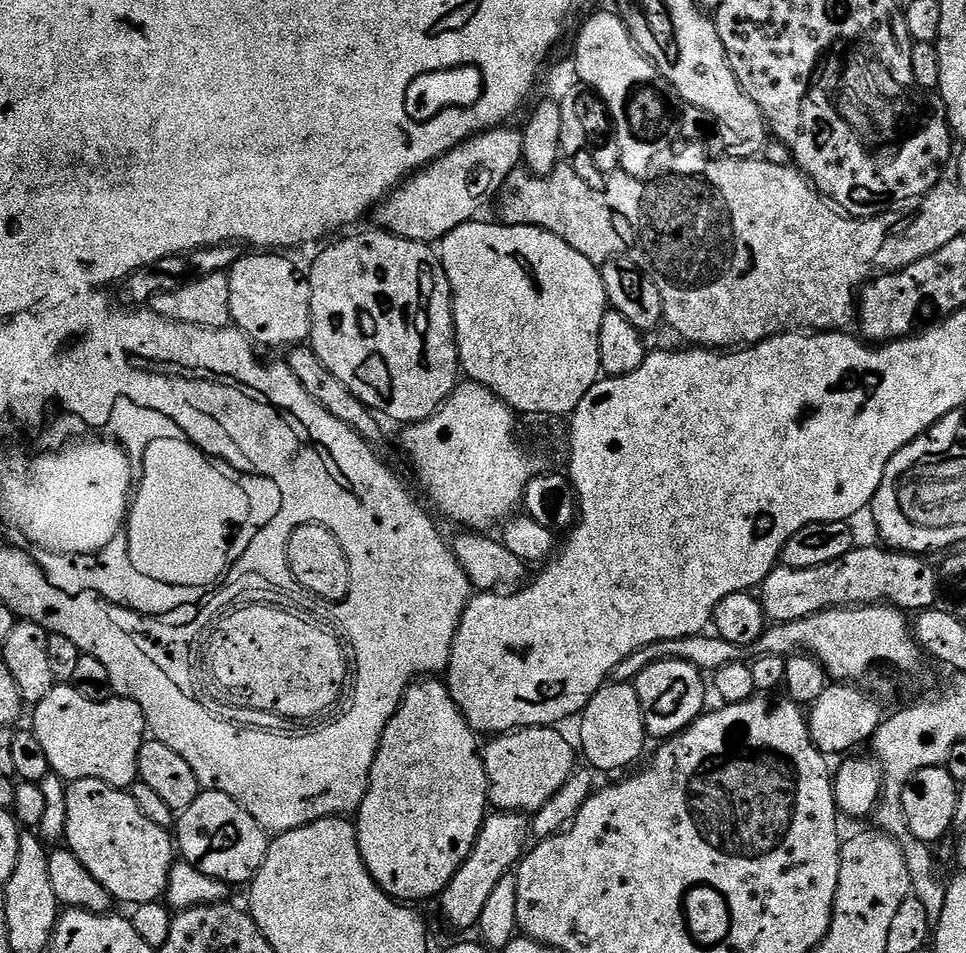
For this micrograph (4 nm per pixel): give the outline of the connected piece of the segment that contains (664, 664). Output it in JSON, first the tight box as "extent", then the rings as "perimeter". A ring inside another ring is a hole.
{"extent":[634,660,706,737],"perimeter":[[[659,660],[646,666],[646,670],[636,672],[634,683],[644,715],[644,731],[649,737],[679,736],[705,711],[704,684],[706,688],[706,680],[700,669],[695,668],[690,662]]]}

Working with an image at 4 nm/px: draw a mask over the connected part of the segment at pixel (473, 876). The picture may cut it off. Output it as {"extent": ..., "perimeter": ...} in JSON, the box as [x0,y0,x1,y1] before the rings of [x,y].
{"extent":[438,810,529,932],"perimeter":[[[496,810],[485,815],[472,852],[438,897],[440,912],[450,927],[464,932],[467,928],[475,929],[479,925],[482,910],[486,910],[486,902],[490,899],[494,886],[509,876],[525,855],[524,839],[529,839],[529,824],[529,817],[518,812]]]}

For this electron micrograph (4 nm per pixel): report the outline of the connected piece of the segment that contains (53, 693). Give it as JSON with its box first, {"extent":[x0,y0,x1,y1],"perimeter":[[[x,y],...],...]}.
{"extent":[30,686,146,789],"perimeter":[[[57,686],[42,698],[42,702],[34,705],[30,731],[38,738],[38,742],[46,753],[46,762],[55,775],[65,782],[94,778],[106,782],[115,788],[131,789],[138,780],[138,754],[146,739],[146,725],[140,707],[132,700],[113,698],[102,702],[90,702],[90,698],[82,698],[78,690],[71,686]]]}

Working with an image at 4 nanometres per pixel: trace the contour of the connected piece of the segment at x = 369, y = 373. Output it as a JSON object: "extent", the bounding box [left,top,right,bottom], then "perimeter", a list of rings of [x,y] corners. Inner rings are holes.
{"extent":[307,230,462,426],"perimeter":[[[383,230],[375,231],[360,232],[357,236],[345,235],[340,238],[345,238],[345,240],[337,239],[332,242],[337,242],[337,244],[329,243],[327,245],[329,248],[313,262],[312,272],[307,273],[308,285],[312,291],[310,347],[316,351],[316,357],[324,363],[326,370],[330,370],[330,374],[334,374],[334,378],[338,378],[338,382],[342,382],[342,386],[349,388],[366,407],[372,409],[373,413],[384,418],[389,416],[390,419],[397,420],[401,426],[423,424],[448,401],[448,395],[456,389],[457,383],[462,376],[460,355],[456,345],[456,327],[454,326],[450,282],[446,278],[443,266],[440,265],[439,255],[429,245],[417,240],[407,240],[401,236],[393,236],[392,233]]]}

